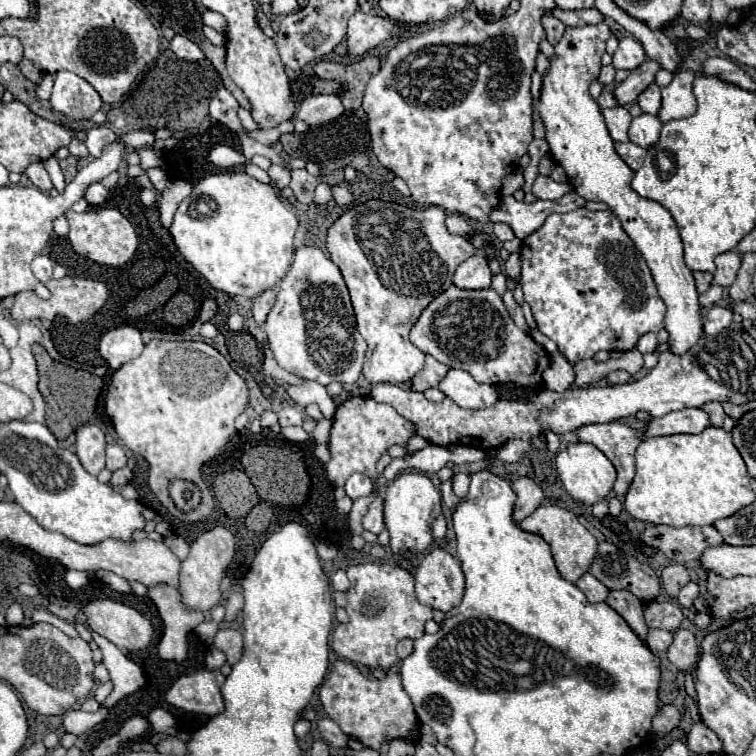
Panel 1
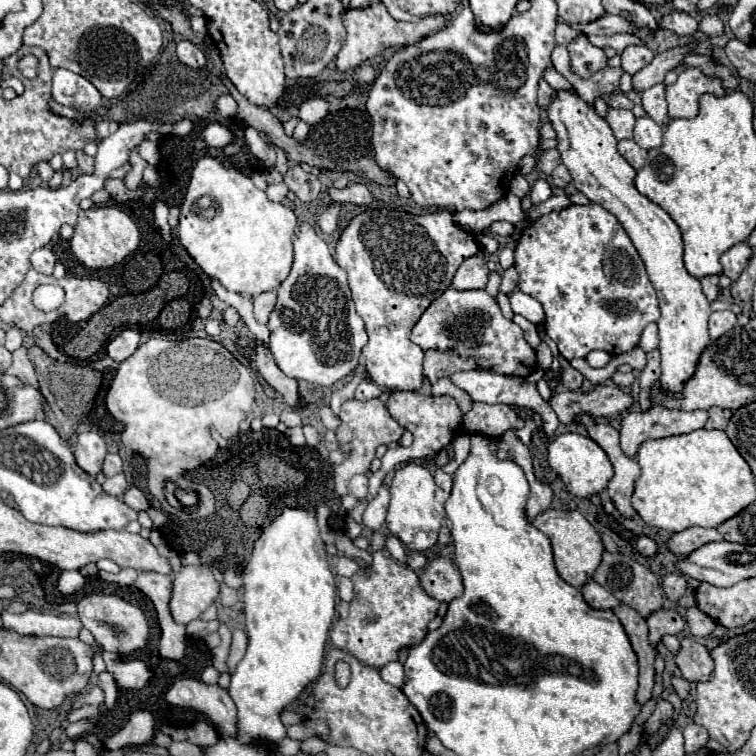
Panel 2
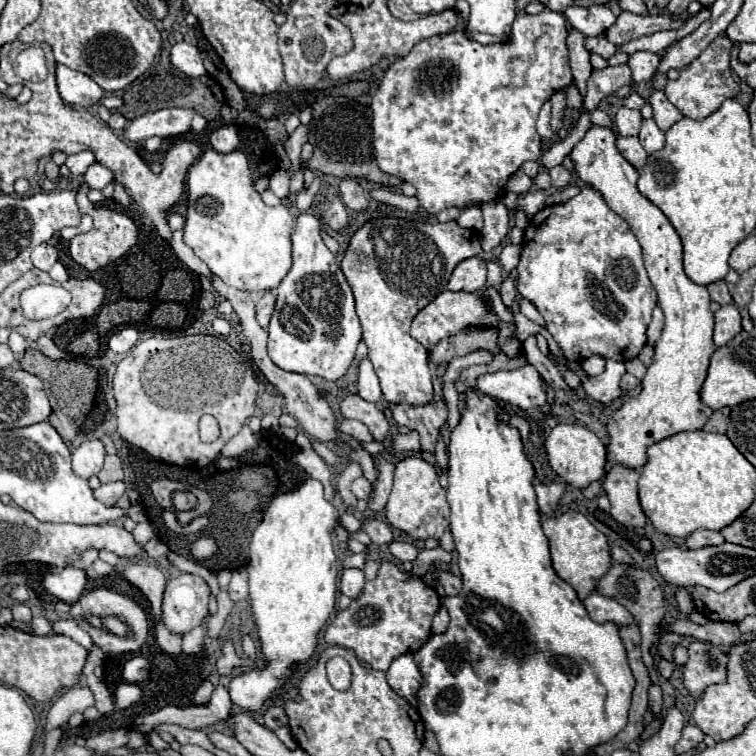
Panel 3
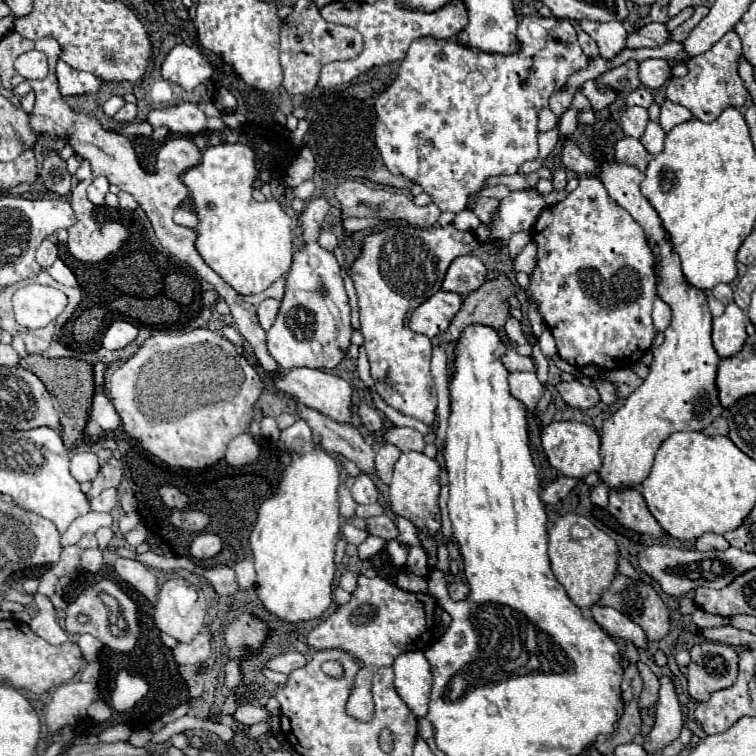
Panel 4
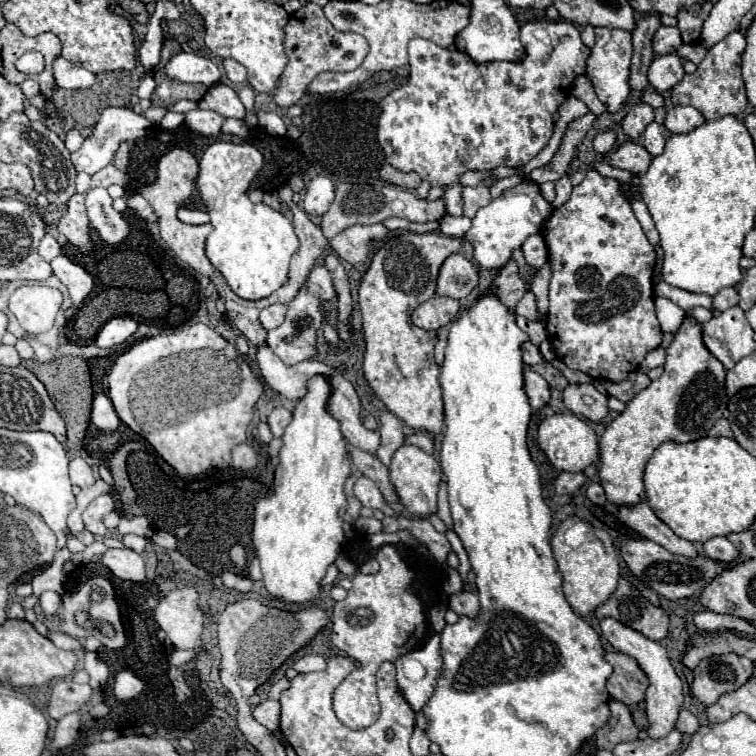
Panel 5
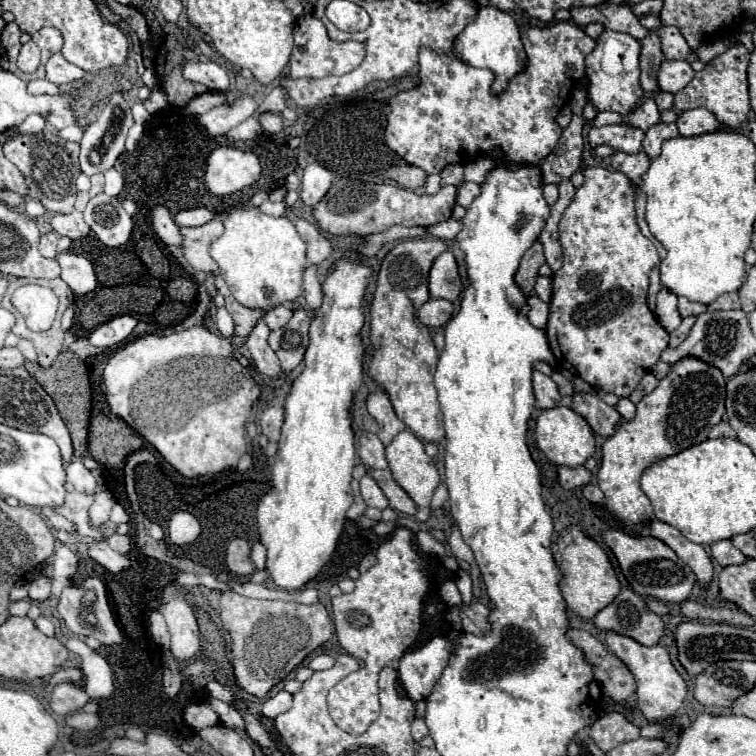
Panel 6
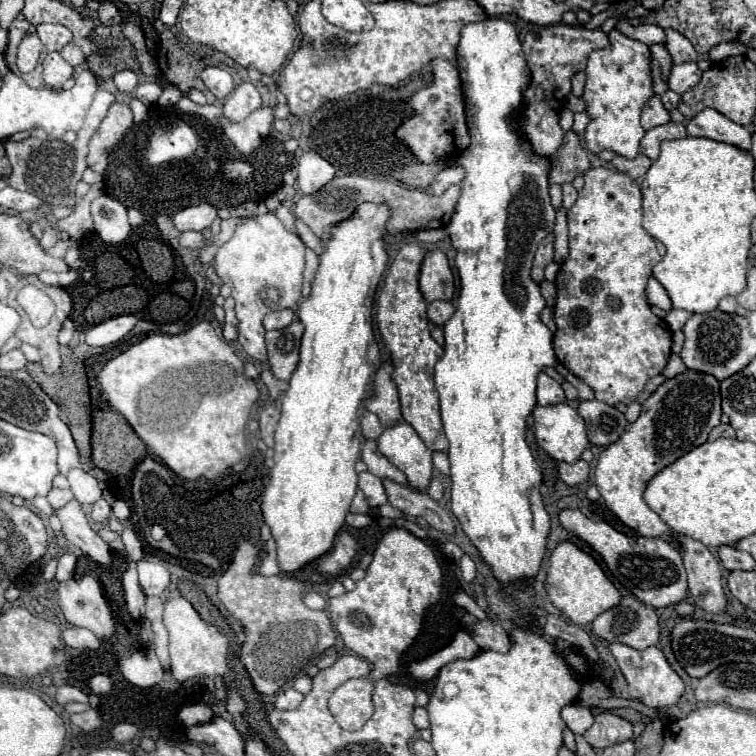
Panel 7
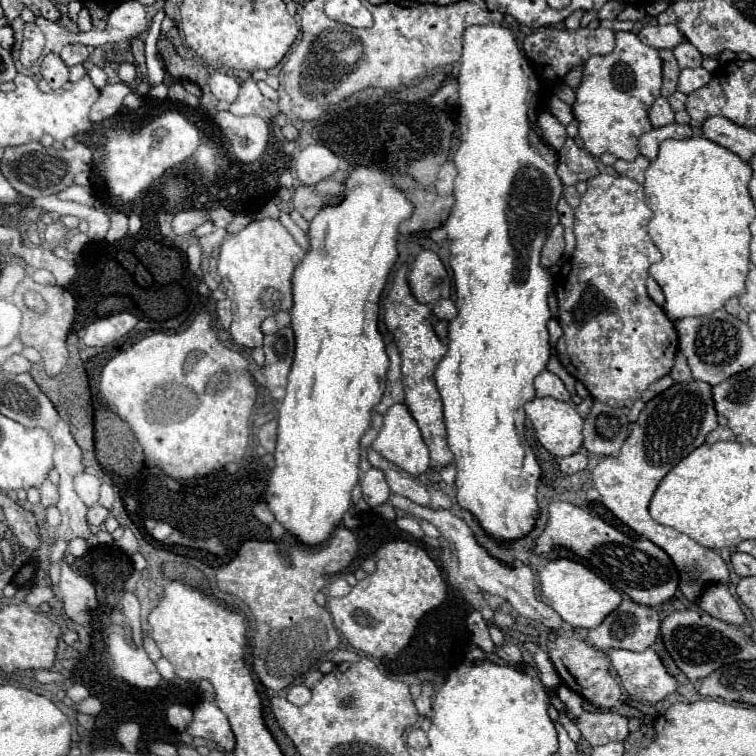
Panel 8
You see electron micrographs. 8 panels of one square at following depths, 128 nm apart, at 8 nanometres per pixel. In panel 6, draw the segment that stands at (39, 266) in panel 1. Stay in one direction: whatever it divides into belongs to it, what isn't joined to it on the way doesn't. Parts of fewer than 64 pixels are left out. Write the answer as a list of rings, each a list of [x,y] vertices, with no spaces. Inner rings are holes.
[[[46,232],[40,238],[40,254],[44,258],[56,258],[56,244],[58,244],[58,234],[56,232]]]

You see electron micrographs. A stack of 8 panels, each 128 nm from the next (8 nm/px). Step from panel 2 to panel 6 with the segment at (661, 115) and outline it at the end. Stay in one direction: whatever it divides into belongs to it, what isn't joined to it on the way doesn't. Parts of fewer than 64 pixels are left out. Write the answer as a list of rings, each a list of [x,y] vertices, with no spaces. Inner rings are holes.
[[[694,108],[694,110],[680,112],[676,126],[678,126],[680,136],[698,136],[698,134],[714,132],[722,128],[722,124],[706,108]]]

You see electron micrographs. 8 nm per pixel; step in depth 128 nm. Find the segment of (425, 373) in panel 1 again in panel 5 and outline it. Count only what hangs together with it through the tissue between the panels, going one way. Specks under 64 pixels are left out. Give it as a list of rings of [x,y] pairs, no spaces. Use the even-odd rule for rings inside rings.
[[[510,260],[492,280],[492,292],[498,296],[498,300],[514,312],[518,300],[526,294],[526,286],[518,276],[518,266],[514,260]]]

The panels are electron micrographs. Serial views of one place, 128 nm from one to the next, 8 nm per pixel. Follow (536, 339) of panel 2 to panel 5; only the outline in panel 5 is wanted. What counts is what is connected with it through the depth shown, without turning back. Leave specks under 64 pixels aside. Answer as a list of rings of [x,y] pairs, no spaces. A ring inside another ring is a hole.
[[[568,384],[562,390],[564,406],[574,414],[582,414],[592,422],[602,420],[608,414],[606,394],[598,392],[592,384]]]

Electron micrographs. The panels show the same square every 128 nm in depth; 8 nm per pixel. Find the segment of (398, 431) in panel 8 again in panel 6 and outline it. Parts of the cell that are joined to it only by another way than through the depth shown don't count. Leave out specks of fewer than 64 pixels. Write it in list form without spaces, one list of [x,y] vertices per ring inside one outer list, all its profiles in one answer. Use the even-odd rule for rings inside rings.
[[[404,430],[400,432],[390,446],[386,446],[386,460],[388,460],[388,468],[392,470],[394,474],[394,480],[404,488],[404,492],[414,500],[416,504],[416,514],[414,518],[418,522],[426,522],[428,516],[430,516],[430,500],[432,500],[432,494],[436,490],[436,486],[440,484],[440,474],[438,474],[438,468],[434,464],[434,460],[424,452],[424,444],[422,440],[412,434],[410,430]]]

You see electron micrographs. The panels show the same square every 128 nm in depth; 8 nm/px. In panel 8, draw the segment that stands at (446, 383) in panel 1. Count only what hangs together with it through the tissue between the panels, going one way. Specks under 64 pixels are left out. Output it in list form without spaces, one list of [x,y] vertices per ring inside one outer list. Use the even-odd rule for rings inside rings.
[[[544,370],[544,372],[540,372],[540,374],[536,376],[534,386],[536,386],[536,396],[538,396],[538,398],[550,396],[550,398],[564,400],[564,402],[570,400],[570,394],[568,394],[568,390],[564,388],[562,380],[560,380],[556,374],[548,372],[548,370]]]

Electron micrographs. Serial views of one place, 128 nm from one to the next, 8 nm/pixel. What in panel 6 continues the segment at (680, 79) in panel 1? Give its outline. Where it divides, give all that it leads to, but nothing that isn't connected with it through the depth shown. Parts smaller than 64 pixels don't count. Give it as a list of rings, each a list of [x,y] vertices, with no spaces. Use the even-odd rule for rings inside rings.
[[[732,44],[726,52],[722,52],[712,62],[708,62],[704,70],[696,72],[694,80],[686,88],[674,94],[676,110],[684,112],[690,108],[706,108],[718,118],[720,124],[726,124],[730,128],[740,128],[742,122],[746,122],[746,116],[750,112],[748,80],[746,80],[748,58],[750,58],[750,52],[744,48],[744,44]]]

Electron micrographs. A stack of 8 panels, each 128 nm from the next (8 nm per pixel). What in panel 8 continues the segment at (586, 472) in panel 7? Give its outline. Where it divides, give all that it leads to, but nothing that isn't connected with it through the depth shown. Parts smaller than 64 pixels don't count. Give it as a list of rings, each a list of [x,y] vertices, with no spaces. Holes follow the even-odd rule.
[[[572,454],[568,458],[560,460],[560,470],[564,474],[576,474],[588,466],[588,458],[584,454]]]

